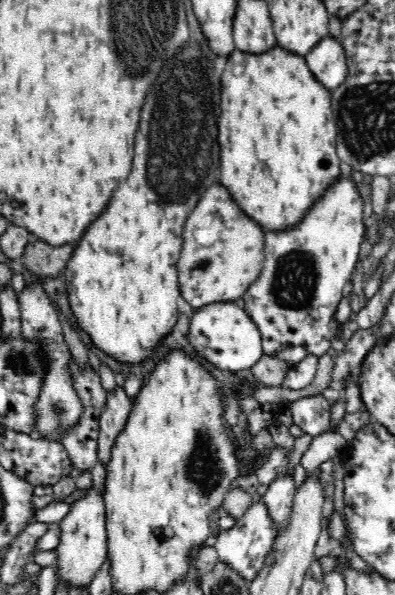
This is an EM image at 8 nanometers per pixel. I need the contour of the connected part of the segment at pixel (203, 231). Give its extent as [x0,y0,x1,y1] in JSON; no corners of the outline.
[177,185,265,309]

